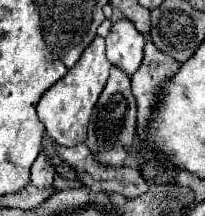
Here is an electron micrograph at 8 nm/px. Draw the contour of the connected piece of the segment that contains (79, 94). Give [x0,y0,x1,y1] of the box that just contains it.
[38,36,112,146]

